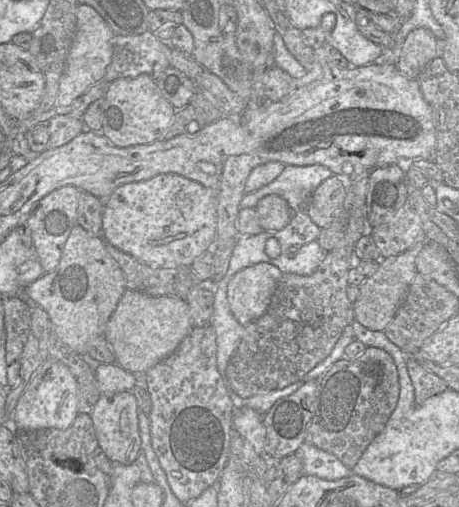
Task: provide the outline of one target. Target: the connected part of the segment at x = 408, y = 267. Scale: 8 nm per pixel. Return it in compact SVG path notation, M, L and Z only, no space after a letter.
M418 241L403 253L378 261L376 272L367 277L359 287L359 295L353 303L355 320L372 331L384 331L386 329L404 302L409 287L417 274L416 258L425 243L426 241Z

